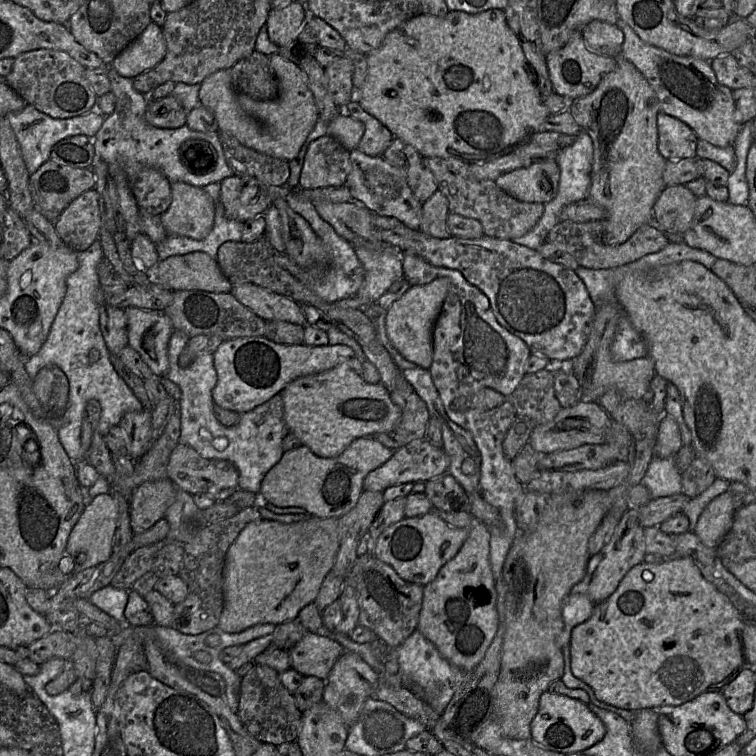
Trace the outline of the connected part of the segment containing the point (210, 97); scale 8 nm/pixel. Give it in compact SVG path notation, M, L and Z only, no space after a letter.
M279 52L270 56L270 68L278 85L278 93L275 98L267 101L256 100L245 93L238 92L233 85L231 70L223 69L214 72L201 82L200 104L214 114L218 123L218 131L233 136L246 147L290 161L298 156L309 133L314 129L319 119L319 112L313 93L309 89L306 75L299 65L285 59Z

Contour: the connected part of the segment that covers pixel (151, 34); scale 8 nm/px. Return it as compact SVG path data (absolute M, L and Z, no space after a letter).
M152 21L139 37L116 56L111 67L119 75L134 79L155 68L164 59L166 52L163 30Z

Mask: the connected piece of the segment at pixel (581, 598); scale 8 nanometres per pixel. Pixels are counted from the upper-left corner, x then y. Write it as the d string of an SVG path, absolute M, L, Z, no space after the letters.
M573 593L566 597L562 608L563 631L557 638L557 645L561 648L569 646L572 629L585 622L593 612L595 603L585 594Z

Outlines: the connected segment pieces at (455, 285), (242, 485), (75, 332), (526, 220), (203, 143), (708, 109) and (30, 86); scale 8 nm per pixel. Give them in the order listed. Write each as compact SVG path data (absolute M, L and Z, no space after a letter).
M407 253L402 254L402 265L403 277L410 286L428 284L442 277L450 280L448 293L433 330L433 361L429 372L448 416L472 434L480 450L479 485L482 498L498 510L514 511L525 492L525 486L516 477L512 460L504 454L503 441L517 416L511 396L527 373L526 364L531 350L522 339L497 321L488 297L470 284L458 270L433 266L421 257Z
M174 330L168 344L169 369L165 376L181 390L178 408L181 416L180 442L191 446L207 459L222 459L232 462L238 472L238 489L258 493L265 474L281 459L284 450L282 442L287 427L281 393L254 409L241 413L237 424L225 427L213 412L212 390L217 383L217 371L213 353L199 356L186 368L178 364L179 356L190 337Z
M96 240L88 249L76 253L79 266L66 280L66 294L47 339L37 353L24 361L26 372L32 380L43 367L50 364L58 366L68 379L69 399L62 418L62 427L58 429L58 436L72 461L82 460L80 457L82 421L89 400L97 399L100 402L101 413L96 431L104 437L112 426L119 424L126 412L143 410L139 399L115 371L111 353L100 329L100 307L106 296L101 289L97 274L97 266L104 257L100 240Z
M424 157L423 160L432 172L438 190L447 198L449 211L478 220L486 236L509 240L523 236L535 226L543 213L543 203L520 201L499 188L495 181L475 178L467 162L441 157Z
M187 140L181 145L179 152L183 164L196 175L209 174L217 165L217 152L207 140Z
M622 19L616 24L624 34L622 57L630 61L656 93L661 111L687 124L697 135L715 146L734 145L742 124L738 120L732 90L721 85L710 62L672 54L645 43Z
M39 49L16 57L6 81L27 104L52 118L67 119L88 113L98 103L98 97L86 79L85 72L86 68L68 53Z

